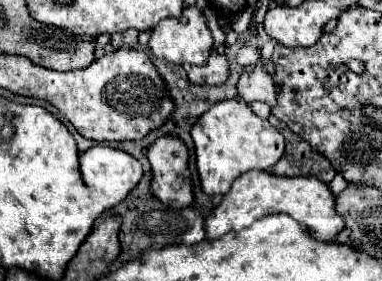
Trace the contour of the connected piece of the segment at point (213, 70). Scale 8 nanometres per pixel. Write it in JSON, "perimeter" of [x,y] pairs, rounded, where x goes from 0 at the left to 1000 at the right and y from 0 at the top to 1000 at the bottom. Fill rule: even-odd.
{"perimeter":[[[552,189],[537,231],[500,231],[490,274],[516,302],[579,302],[599,274],[599,210],[594,196]]]}

